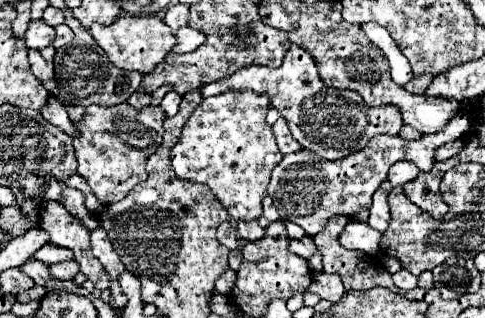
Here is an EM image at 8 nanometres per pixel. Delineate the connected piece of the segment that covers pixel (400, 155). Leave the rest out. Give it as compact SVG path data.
M459 111L441 131L433 135L423 135L419 141L405 141L399 135L377 135L365 149L347 155L341 161L325 161L309 149L285 155L281 163L271 173L269 197L273 199L281 219L293 221L305 229L307 235L317 235L323 231L325 223L333 215L355 215L359 209L371 205L371 197L387 179L387 171L397 161L413 161L421 171L433 167L433 153L457 137L469 131L469 111Z

